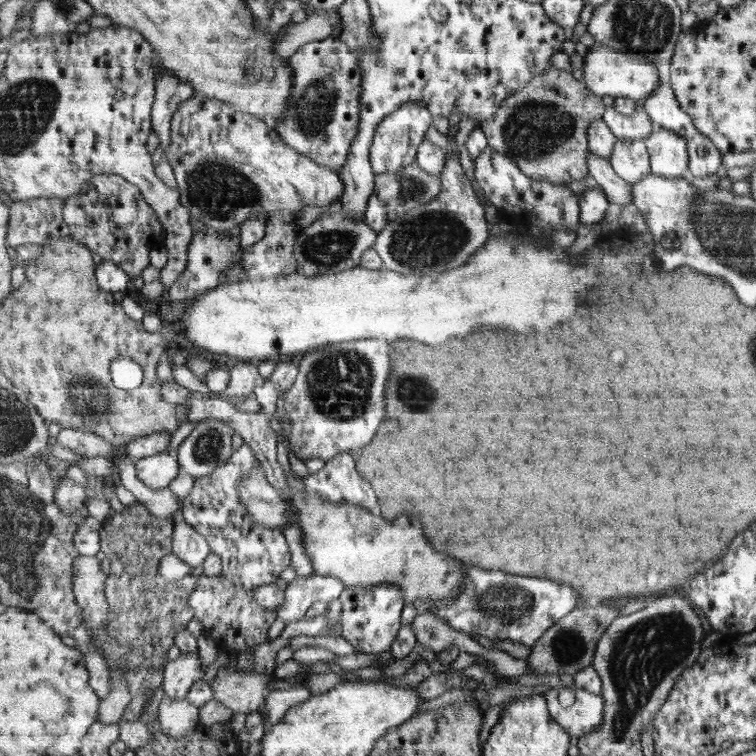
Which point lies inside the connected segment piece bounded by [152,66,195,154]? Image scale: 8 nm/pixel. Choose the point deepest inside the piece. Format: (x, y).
(171, 91)

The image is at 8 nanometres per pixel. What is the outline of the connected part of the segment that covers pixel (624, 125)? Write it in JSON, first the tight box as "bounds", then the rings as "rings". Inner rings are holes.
{"bounds":[604,101,661,140],"rings":[[[643,101],[637,102],[637,112],[628,116],[618,111],[614,105],[606,107],[604,119],[618,140],[644,140],[653,131],[661,129],[651,121],[650,114],[645,113]]]}

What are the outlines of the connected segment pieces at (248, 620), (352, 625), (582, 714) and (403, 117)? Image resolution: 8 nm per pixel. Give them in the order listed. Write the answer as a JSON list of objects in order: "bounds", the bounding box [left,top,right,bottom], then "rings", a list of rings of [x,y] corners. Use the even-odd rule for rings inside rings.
[{"bounds":[189,574,278,660],"rings":[[[201,574],[189,603],[193,606],[196,619],[203,624],[205,632],[214,638],[219,650],[235,660],[244,650],[268,640],[269,630],[278,615],[276,610],[261,606],[254,591],[236,584],[223,574],[214,577]]]},{"bounds":[339,585,406,654],"rings":[[[399,585],[346,587],[339,600],[343,604],[341,624],[345,640],[363,654],[383,654],[392,649],[393,641],[403,626],[401,612],[406,604],[403,589]]]},{"bounds":[545,686,605,737],"rings":[[[567,686],[545,692],[548,709],[570,736],[581,737],[598,729],[604,721],[605,699],[601,694]]]},{"bounds":[370,100,434,174],"rings":[[[418,100],[406,102],[399,110],[385,117],[376,129],[376,137],[370,150],[375,174],[396,173],[411,166],[416,161],[418,150],[426,140],[426,134],[433,124],[434,116],[427,108],[427,103]]]}]

